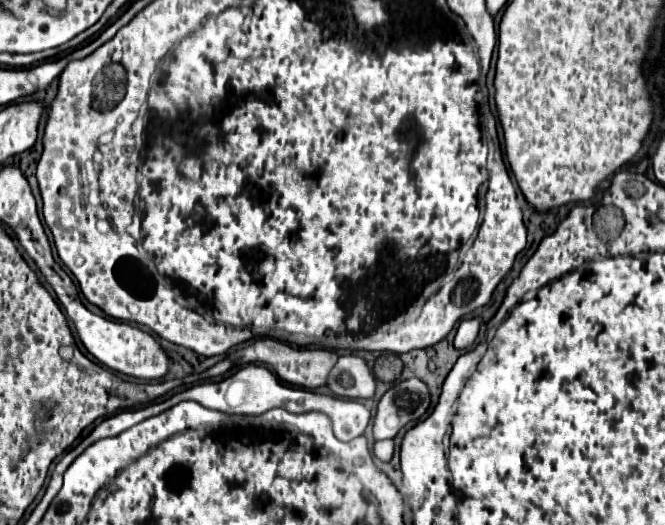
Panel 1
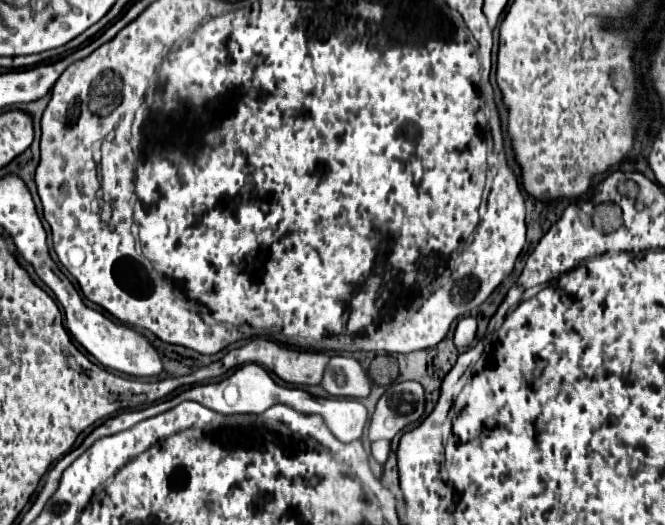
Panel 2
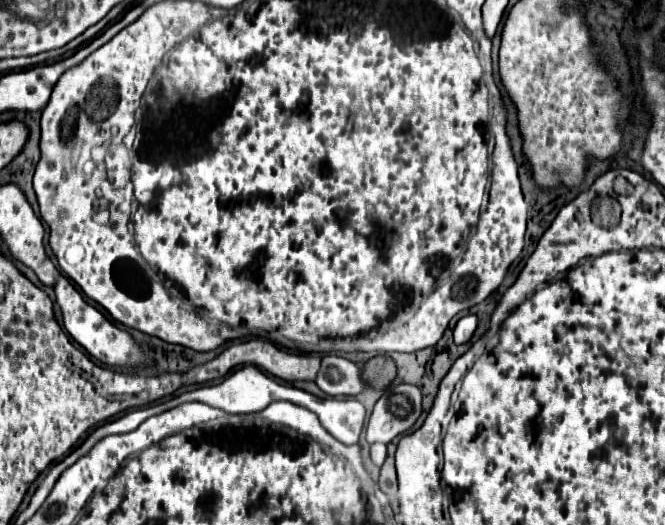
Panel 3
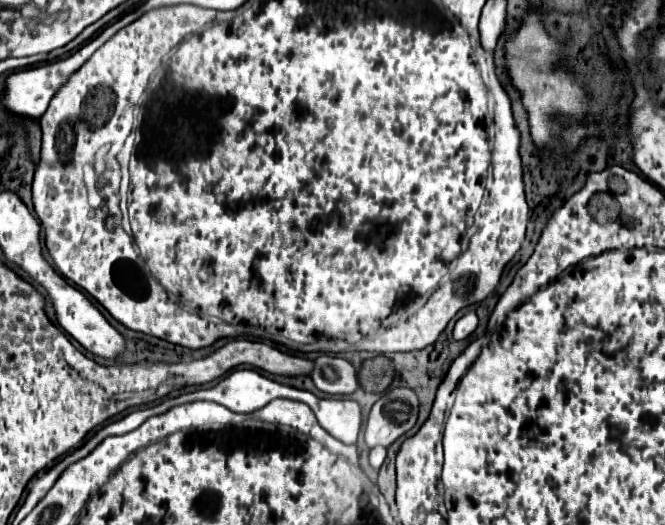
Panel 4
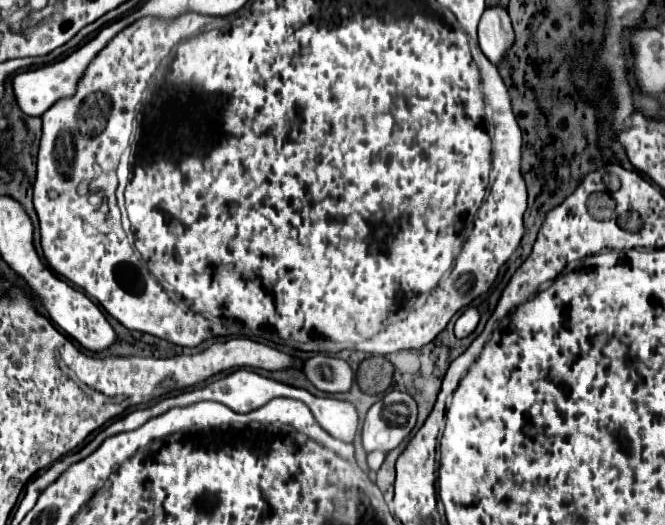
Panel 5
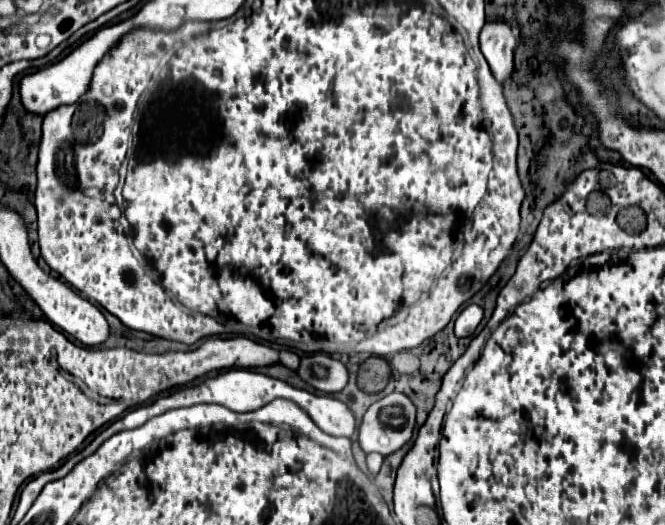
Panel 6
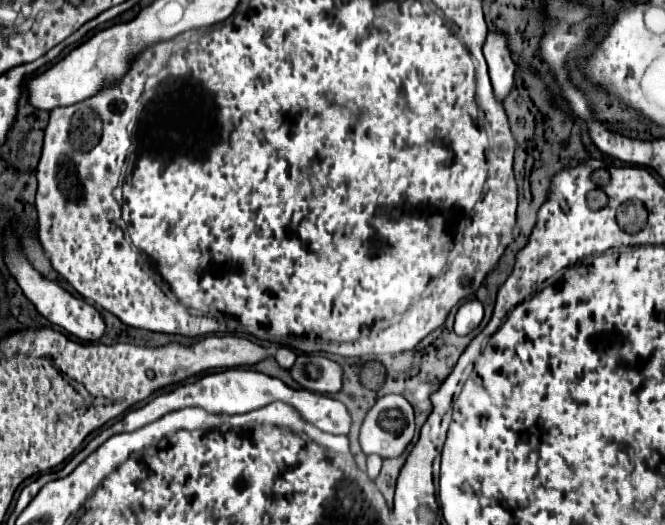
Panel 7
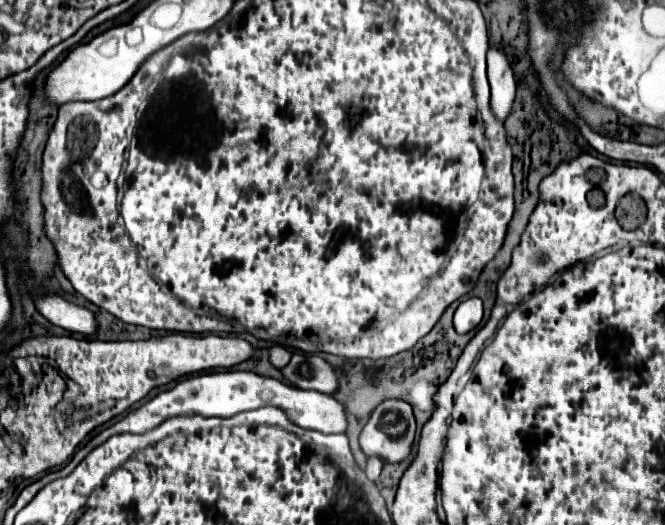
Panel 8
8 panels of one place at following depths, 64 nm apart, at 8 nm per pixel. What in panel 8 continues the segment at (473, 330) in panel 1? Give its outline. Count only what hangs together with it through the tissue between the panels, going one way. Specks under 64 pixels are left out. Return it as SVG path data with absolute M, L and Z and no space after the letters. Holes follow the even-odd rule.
M468 298L460 302L454 314L454 328L458 334L466 334L474 330L482 320L482 300L480 298Z

